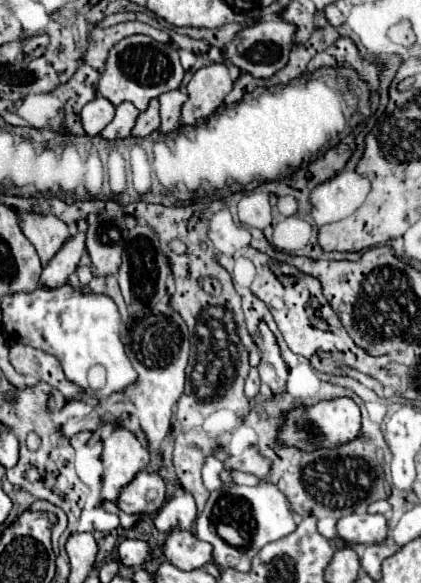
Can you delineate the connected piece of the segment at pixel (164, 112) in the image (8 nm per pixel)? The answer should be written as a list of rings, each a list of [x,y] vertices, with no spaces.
[[[182,89],[176,91],[168,91],[164,95],[160,95],[160,133],[168,135],[174,133],[178,129],[178,121],[180,121],[180,109],[184,105],[184,101],[188,99],[188,95]]]

